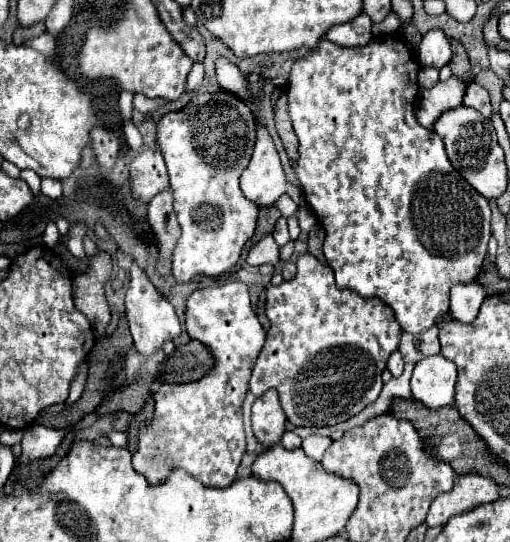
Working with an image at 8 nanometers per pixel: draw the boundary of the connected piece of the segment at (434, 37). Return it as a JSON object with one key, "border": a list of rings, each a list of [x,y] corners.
{"border":[[[439,29],[429,31],[419,45],[417,57],[419,57],[421,65],[435,67],[435,69],[445,67],[451,59],[451,45],[449,45],[449,39],[445,37],[445,33]]]}

